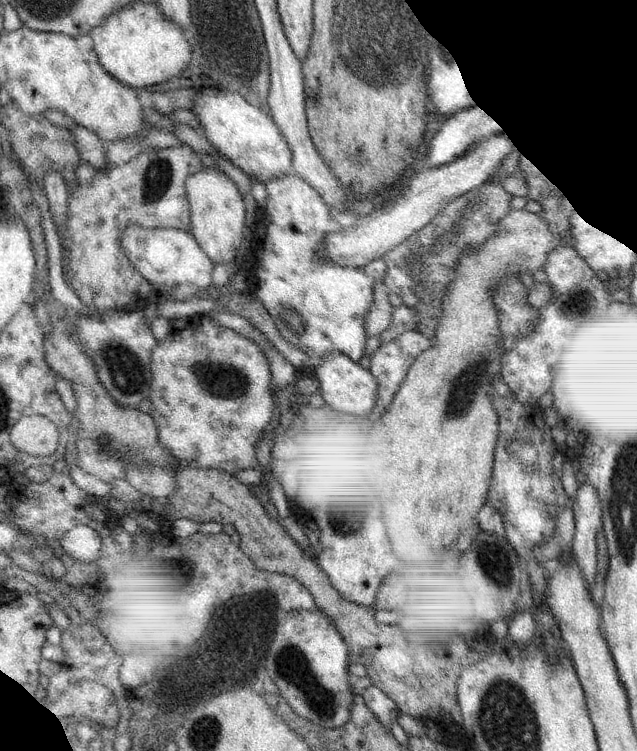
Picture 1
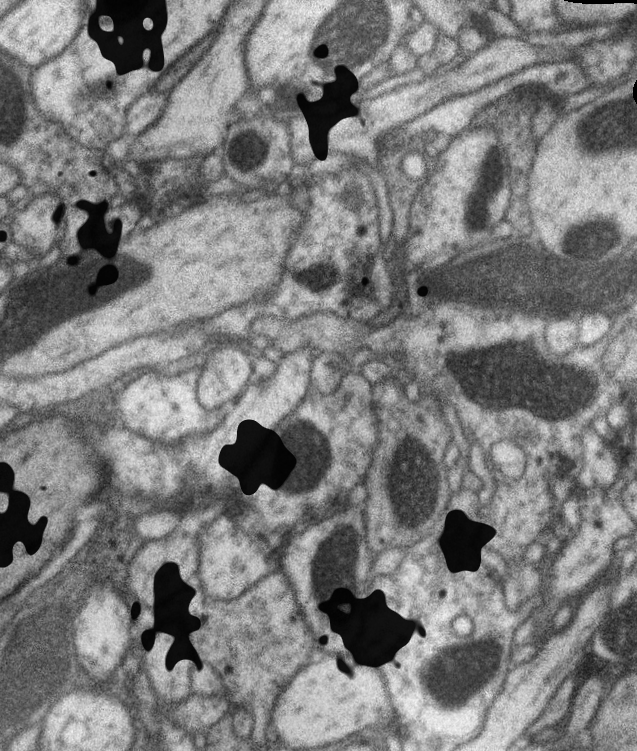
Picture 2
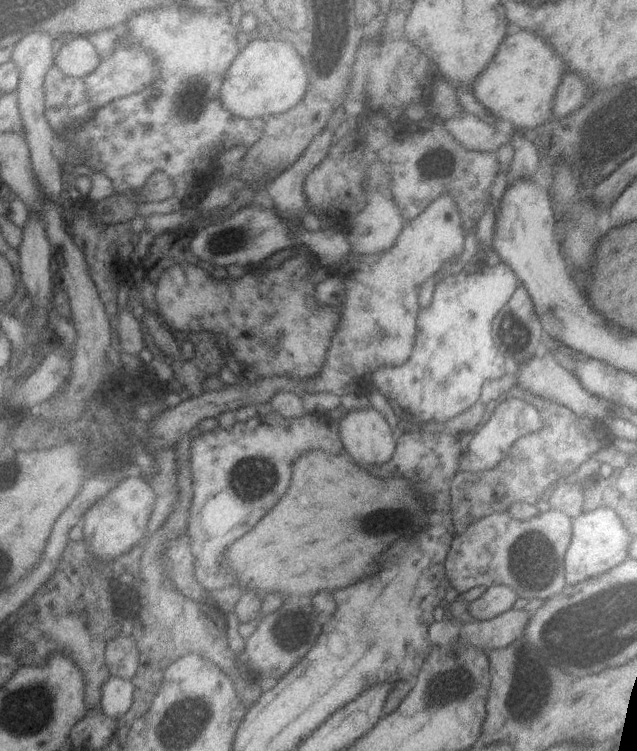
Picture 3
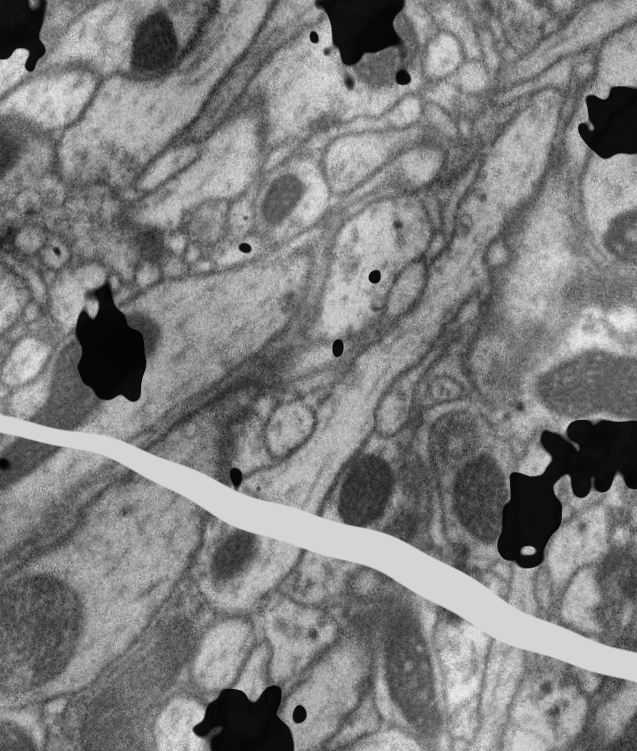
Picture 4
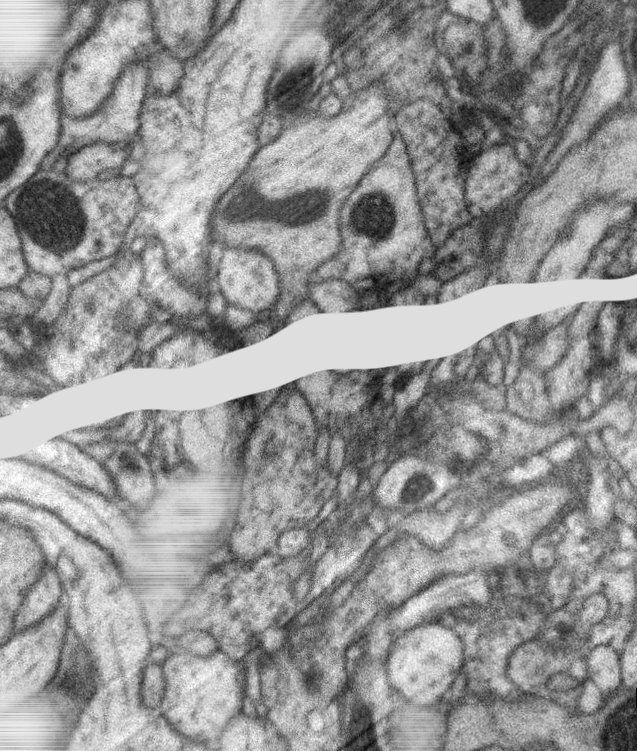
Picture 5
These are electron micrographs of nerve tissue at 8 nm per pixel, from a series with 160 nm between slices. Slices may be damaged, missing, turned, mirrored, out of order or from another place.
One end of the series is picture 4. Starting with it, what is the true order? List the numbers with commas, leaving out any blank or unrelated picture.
4, 2, 1, 3, 5

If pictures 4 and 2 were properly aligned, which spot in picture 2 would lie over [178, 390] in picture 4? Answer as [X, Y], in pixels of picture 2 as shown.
[121, 338]

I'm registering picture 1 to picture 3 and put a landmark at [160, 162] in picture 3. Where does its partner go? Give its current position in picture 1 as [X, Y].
[19, 418]

